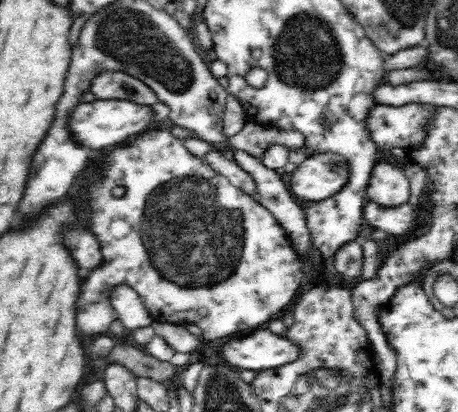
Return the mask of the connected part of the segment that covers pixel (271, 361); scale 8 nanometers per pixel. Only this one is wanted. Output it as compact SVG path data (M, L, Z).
M268 328L250 337L230 341L221 346L221 357L234 367L264 372L296 361L301 347L283 334L275 335Z

